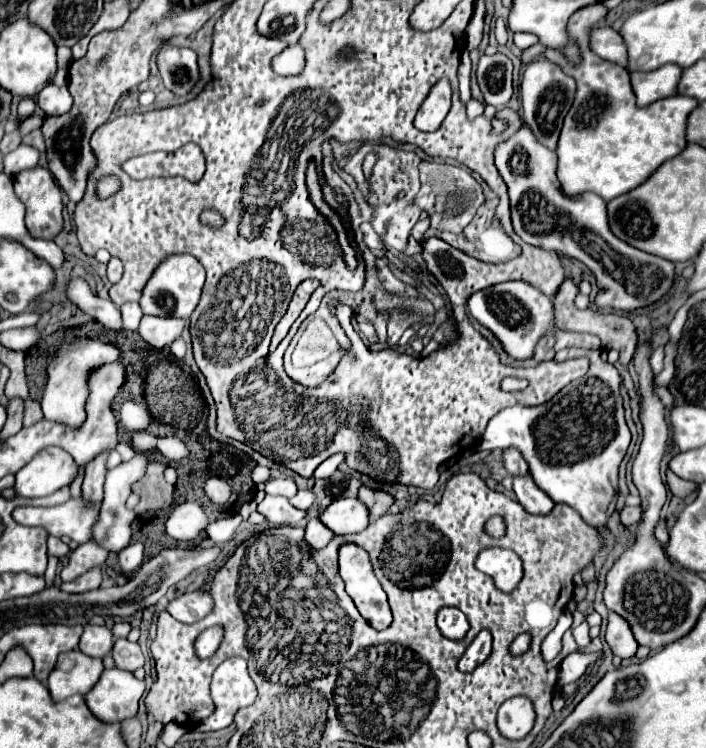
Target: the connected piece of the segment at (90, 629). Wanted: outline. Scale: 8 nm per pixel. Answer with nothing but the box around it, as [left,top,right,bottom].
[80,624,114,658]

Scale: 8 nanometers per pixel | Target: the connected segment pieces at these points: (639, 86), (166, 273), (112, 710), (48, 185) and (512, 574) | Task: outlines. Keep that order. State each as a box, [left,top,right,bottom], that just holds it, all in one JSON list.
[[630,64,682,108],[140,254,204,318],[86,670,144,722],[14,168,62,240],[476,548,522,594]]

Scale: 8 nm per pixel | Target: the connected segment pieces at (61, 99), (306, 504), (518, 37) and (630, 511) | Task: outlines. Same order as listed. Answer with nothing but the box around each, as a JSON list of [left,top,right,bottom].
[[36,84,72,116],[288,490,314,510],[514,32,538,50],[620,506,640,526]]

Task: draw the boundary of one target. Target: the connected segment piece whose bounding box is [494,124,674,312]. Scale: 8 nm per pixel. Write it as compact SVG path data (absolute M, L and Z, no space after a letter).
M526 124L496 146L494 164L508 186L516 234L530 246L564 254L586 264L586 268L596 276L596 308L628 312L648 306L668 292L674 280L674 264L618 240L608 228L608 218L604 214L606 202L600 196L566 196L556 178L556 152L540 144Z

